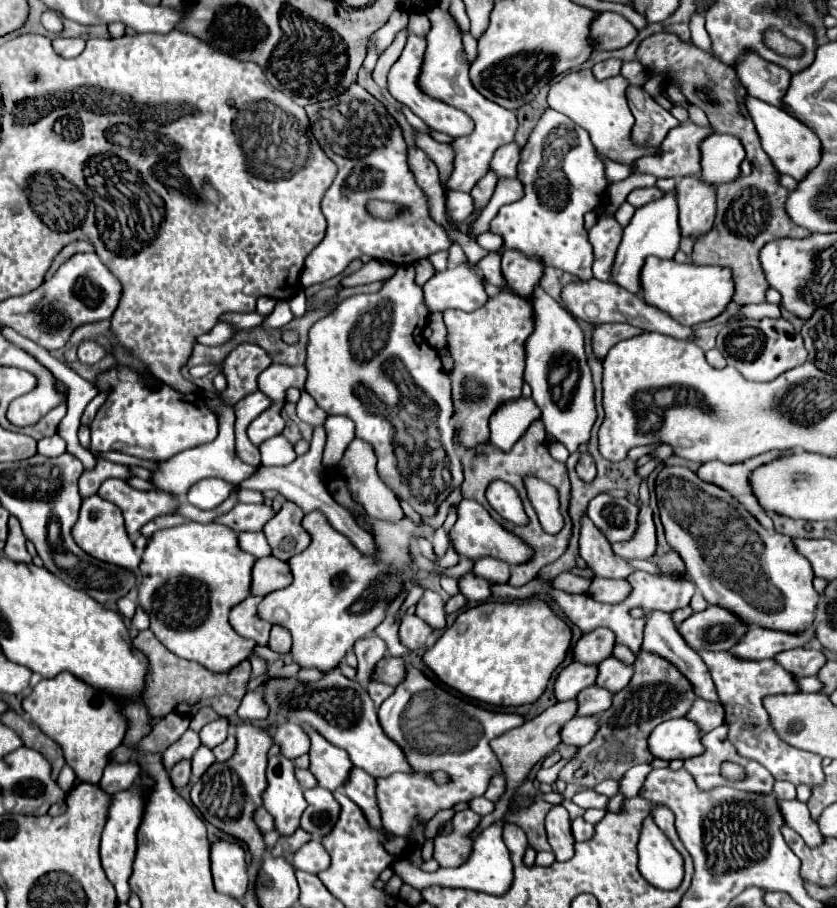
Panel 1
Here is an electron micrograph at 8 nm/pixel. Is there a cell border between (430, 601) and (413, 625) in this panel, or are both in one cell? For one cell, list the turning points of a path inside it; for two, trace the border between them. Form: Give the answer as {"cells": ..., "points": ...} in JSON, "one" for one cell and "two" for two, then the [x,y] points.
{"cells":"two","points":[[415,614],[419,616],[421,620],[424,620],[427,624],[429,624],[431,628],[434,628],[435,632]]}

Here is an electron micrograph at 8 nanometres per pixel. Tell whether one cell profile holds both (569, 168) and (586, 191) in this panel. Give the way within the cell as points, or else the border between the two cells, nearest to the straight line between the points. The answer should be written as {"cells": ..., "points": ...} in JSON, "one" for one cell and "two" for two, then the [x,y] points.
{"cells":"one","points":[[583,178]]}

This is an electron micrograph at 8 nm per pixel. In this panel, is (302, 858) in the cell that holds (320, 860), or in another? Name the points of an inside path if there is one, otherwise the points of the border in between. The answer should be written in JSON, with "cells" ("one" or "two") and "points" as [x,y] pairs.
{"cells":"one","points":[[312,858]]}

